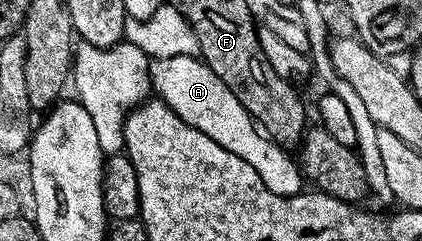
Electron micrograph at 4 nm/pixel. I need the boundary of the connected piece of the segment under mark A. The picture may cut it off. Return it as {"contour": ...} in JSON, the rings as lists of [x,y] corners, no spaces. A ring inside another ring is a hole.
{"contour":[[[175,55],[174,57],[158,57],[149,66],[149,79],[154,94],[179,115],[191,127],[203,131],[219,147],[231,151],[231,155],[239,155],[263,179],[267,191],[280,197],[293,196],[303,185],[303,175],[298,164],[285,154],[282,146],[274,143],[255,124],[249,112],[239,103],[237,96],[230,91],[227,83],[211,71],[211,67],[201,60],[200,56],[188,57]]]}

